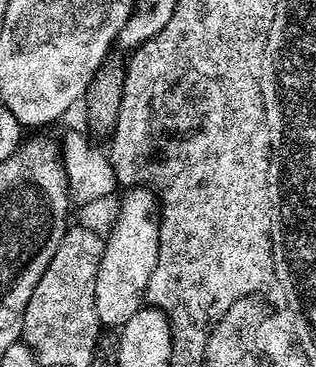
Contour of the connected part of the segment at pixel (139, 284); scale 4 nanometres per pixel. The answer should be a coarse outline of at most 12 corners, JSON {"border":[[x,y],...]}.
{"border":[[131,187],[105,236],[96,317],[120,329],[144,306],[160,203]]}

